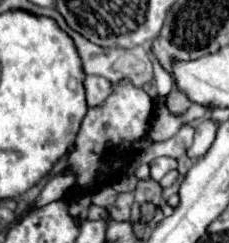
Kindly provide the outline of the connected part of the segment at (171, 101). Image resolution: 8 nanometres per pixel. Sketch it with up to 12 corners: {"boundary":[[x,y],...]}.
{"boundary":[[171,92],[165,106],[171,114],[183,114],[189,108],[181,92]]}

